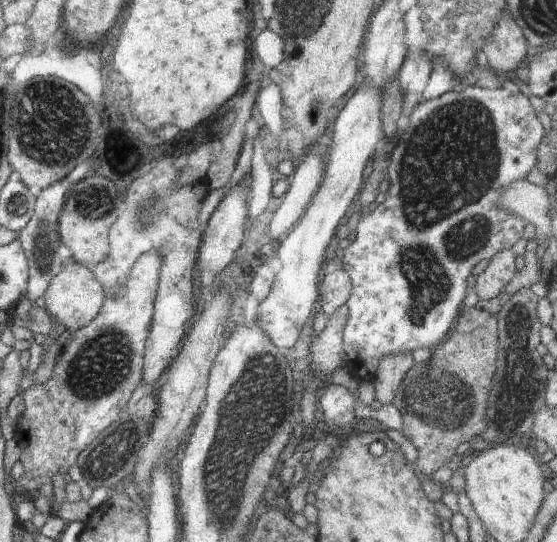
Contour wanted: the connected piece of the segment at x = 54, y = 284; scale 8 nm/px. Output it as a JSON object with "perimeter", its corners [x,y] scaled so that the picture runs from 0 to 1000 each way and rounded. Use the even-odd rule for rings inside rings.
{"perimeter":[[[144,489],[136,498],[113,494],[101,509],[92,511],[77,546],[83,559],[81,574],[101,592],[104,613],[124,609],[129,614],[154,601],[176,579],[187,557],[189,535],[158,491]]]}

